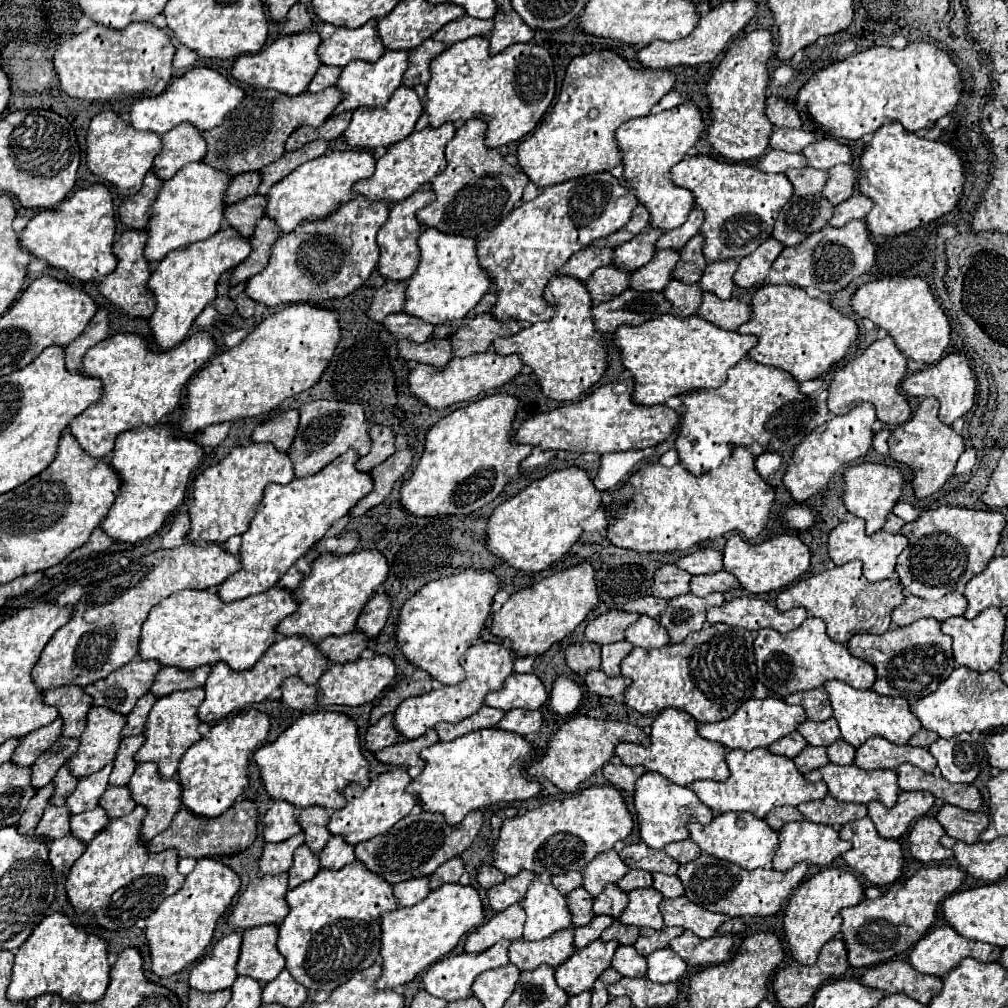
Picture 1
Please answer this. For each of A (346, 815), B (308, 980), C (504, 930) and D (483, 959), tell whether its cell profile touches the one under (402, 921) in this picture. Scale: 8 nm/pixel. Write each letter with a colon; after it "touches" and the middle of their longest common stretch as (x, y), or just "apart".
A: apart
B: touches (379, 931)
C: touches (474, 929)
D: touches (437, 961)

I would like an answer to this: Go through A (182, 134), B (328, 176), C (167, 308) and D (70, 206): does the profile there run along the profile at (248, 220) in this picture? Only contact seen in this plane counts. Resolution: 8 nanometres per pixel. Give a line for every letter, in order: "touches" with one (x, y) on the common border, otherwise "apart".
A: apart
B: touches (265, 205)
C: touches (235, 230)
D: apart

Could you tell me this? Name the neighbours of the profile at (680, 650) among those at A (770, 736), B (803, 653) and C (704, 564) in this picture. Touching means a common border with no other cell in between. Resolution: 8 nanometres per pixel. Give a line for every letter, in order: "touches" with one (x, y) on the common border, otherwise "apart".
A: touches (727, 717)
B: touches (753, 657)
C: apart

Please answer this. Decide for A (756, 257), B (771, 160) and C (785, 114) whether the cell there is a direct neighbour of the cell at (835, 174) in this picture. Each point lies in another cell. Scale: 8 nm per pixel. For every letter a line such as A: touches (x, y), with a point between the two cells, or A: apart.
A: apart
B: apart
C: apart

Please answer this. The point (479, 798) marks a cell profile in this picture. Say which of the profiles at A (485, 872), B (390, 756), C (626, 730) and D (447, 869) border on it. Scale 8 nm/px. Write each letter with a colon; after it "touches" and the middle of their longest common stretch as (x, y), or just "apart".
A: apart
B: touches (422, 750)
C: touches (525, 770)
D: apart

